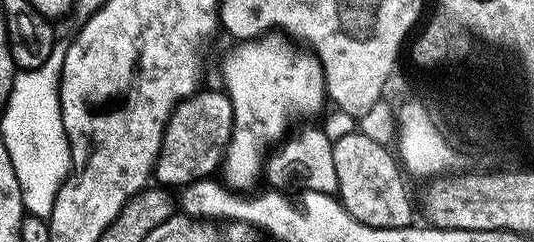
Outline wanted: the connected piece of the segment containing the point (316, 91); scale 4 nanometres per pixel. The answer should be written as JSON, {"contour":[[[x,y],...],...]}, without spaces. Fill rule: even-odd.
{"contour":[[[267,33],[256,39],[239,42],[234,46],[238,47],[232,48],[222,63],[222,79],[226,82],[224,91],[230,96],[234,124],[230,134],[230,143],[222,156],[220,175],[225,186],[231,191],[246,193],[249,192],[246,190],[263,174],[268,152],[287,138],[286,130],[297,119],[312,118],[321,109],[322,102],[324,104],[327,102],[328,96],[324,73],[317,55],[305,46],[299,45],[293,38],[282,33]]]}

